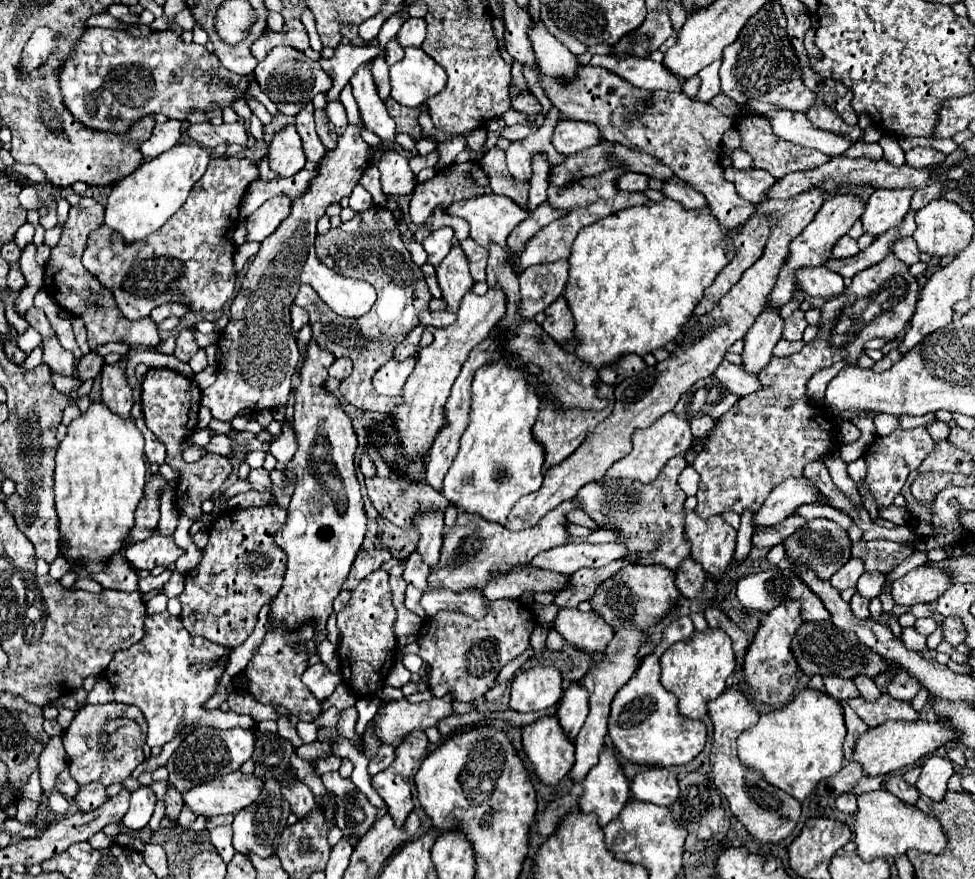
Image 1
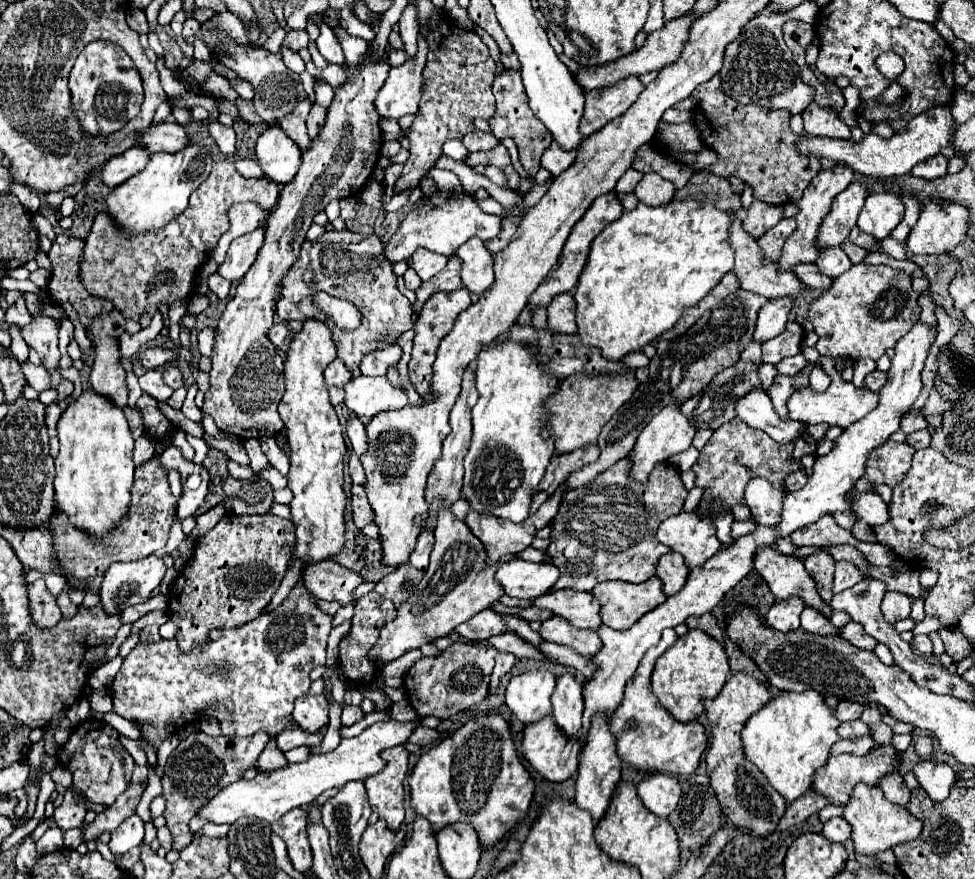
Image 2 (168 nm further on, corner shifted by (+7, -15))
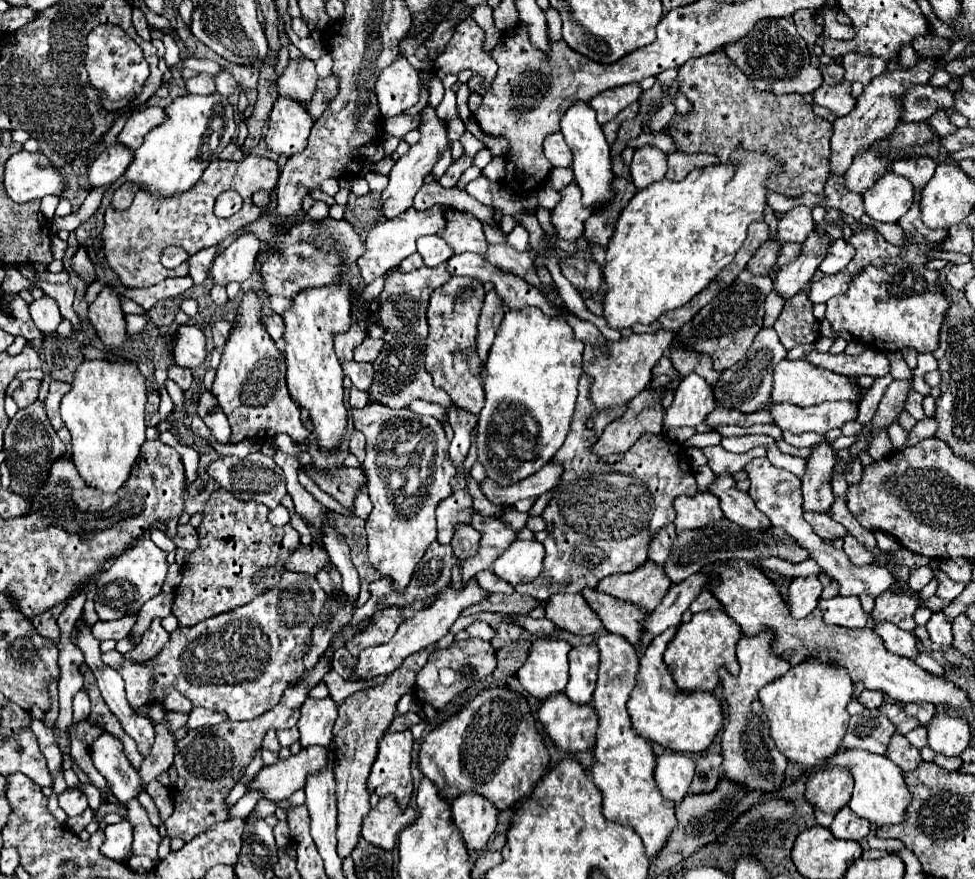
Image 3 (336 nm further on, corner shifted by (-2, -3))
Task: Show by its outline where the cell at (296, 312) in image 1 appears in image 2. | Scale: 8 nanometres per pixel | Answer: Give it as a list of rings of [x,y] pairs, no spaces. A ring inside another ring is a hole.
[[[276,323],[272,329],[270,329],[270,341],[282,349],[288,341],[288,325],[286,323]]]

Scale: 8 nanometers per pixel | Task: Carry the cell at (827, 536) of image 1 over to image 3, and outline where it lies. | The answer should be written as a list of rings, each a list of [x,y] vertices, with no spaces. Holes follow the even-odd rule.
[[[819,575],[819,579],[823,583],[821,599],[831,599],[831,597],[837,597],[839,595],[839,585],[835,583],[835,579],[831,579],[829,575]]]

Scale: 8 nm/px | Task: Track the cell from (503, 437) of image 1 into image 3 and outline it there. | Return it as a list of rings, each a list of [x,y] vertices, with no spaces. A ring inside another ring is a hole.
[[[539,307],[525,309],[507,309],[497,333],[493,347],[489,349],[489,357],[485,363],[487,375],[483,381],[485,389],[485,407],[479,413],[477,427],[477,453],[479,463],[485,467],[487,477],[499,485],[517,483],[525,477],[539,471],[557,449],[563,445],[569,423],[575,411],[577,401],[577,381],[583,373],[581,369],[583,343],[575,339],[571,325],[563,315],[549,317]]]

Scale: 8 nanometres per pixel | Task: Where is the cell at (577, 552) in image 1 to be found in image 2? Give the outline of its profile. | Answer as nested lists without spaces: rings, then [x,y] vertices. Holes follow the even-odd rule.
[[[512,559],[500,567],[496,579],[502,583],[506,595],[518,599],[534,599],[554,587],[560,571],[552,563],[530,563]]]

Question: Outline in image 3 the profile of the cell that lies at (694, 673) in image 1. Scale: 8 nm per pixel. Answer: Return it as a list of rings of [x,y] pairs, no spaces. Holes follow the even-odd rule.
[[[725,611],[695,613],[693,619],[681,625],[665,651],[665,663],[673,671],[673,679],[681,691],[713,691],[719,683],[719,669],[725,667],[737,675],[740,666],[736,656],[741,627]]]

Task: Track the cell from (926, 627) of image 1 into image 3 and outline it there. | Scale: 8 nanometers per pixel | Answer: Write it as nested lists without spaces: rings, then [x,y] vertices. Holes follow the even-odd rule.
[[[933,613],[929,623],[925,625],[929,631],[929,639],[935,645],[953,645],[953,633],[951,633],[951,623],[947,621],[945,613]]]

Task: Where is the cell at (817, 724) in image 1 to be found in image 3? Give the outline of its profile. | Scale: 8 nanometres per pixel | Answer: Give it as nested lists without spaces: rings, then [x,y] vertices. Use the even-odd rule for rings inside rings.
[[[805,659],[791,667],[783,677],[771,681],[759,691],[765,715],[771,723],[771,737],[789,761],[813,767],[831,757],[843,739],[849,723],[847,703],[853,699],[855,685],[845,667],[823,663],[821,659]]]

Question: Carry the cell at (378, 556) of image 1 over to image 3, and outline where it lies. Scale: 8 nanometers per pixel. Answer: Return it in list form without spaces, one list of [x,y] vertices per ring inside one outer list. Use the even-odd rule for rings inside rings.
[[[317,543],[311,545],[299,545],[291,557],[285,561],[285,571],[297,571],[297,573],[307,573],[307,575],[317,575],[319,569],[325,567],[325,563],[329,561],[329,555],[323,547],[319,547]]]

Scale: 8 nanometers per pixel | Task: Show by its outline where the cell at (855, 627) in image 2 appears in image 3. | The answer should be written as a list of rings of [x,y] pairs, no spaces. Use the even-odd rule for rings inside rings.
[[[879,623],[879,627],[875,627],[875,633],[883,639],[885,647],[895,655],[901,655],[907,659],[915,659],[919,655],[917,637],[911,631],[903,631],[893,623]]]

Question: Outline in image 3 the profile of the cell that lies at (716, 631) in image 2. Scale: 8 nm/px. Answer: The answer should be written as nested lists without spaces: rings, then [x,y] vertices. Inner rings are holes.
[[[703,589],[703,591],[697,595],[697,599],[691,603],[689,611],[691,611],[691,613],[699,613],[699,611],[709,611],[709,609],[721,609],[721,603],[719,603],[709,591]]]

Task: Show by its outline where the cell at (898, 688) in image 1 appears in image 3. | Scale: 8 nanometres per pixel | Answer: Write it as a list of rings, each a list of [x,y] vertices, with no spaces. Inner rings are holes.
[[[909,703],[905,705],[905,713],[917,717],[921,721],[921,725],[927,725],[931,721],[931,717],[935,715],[937,707],[931,703]]]

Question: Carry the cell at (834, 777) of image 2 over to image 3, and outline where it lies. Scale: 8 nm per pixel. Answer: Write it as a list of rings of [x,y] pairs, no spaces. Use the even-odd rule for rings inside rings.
[[[839,767],[821,769],[813,773],[805,781],[805,799],[819,811],[835,815],[841,811],[851,797],[853,791],[853,779],[849,771],[843,771]]]

